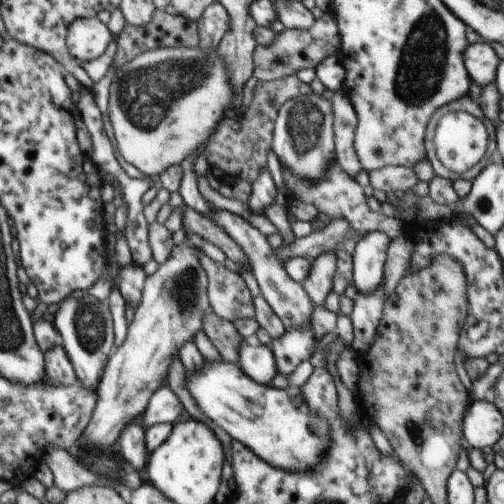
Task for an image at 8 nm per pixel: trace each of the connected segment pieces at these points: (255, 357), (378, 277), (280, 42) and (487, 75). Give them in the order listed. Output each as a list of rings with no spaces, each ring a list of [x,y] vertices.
[[[243,340],[239,352],[239,360],[242,358],[242,364],[238,362],[238,366],[252,380],[256,380],[256,382],[261,384],[270,384],[278,374],[274,354],[268,346],[262,344],[252,346],[252,344],[247,344]]]
[[[383,231],[366,233],[353,252],[353,284],[362,295],[372,295],[383,286],[387,249],[391,240]]]
[[[326,12],[307,31],[287,29],[276,35],[272,45],[257,45],[253,54],[254,76],[258,81],[271,81],[296,75],[302,69],[314,69],[324,58],[339,52],[340,47],[337,20],[331,12]]]
[[[483,40],[469,44],[465,50],[464,64],[470,78],[482,87],[487,87],[495,82],[500,61],[501,59],[496,55],[492,46],[484,43]]]

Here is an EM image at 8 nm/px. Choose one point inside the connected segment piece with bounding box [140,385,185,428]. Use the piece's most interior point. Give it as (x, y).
(165, 407)

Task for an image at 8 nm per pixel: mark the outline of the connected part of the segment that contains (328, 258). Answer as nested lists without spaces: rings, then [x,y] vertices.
[[[335,251],[312,260],[310,274],[302,284],[314,307],[324,305],[327,296],[333,290],[333,276],[336,267]]]

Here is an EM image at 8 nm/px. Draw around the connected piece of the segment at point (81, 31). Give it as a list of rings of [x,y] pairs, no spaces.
[[[98,17],[78,19],[70,26],[67,36],[69,53],[78,60],[88,62],[104,54],[112,42],[112,34]]]

